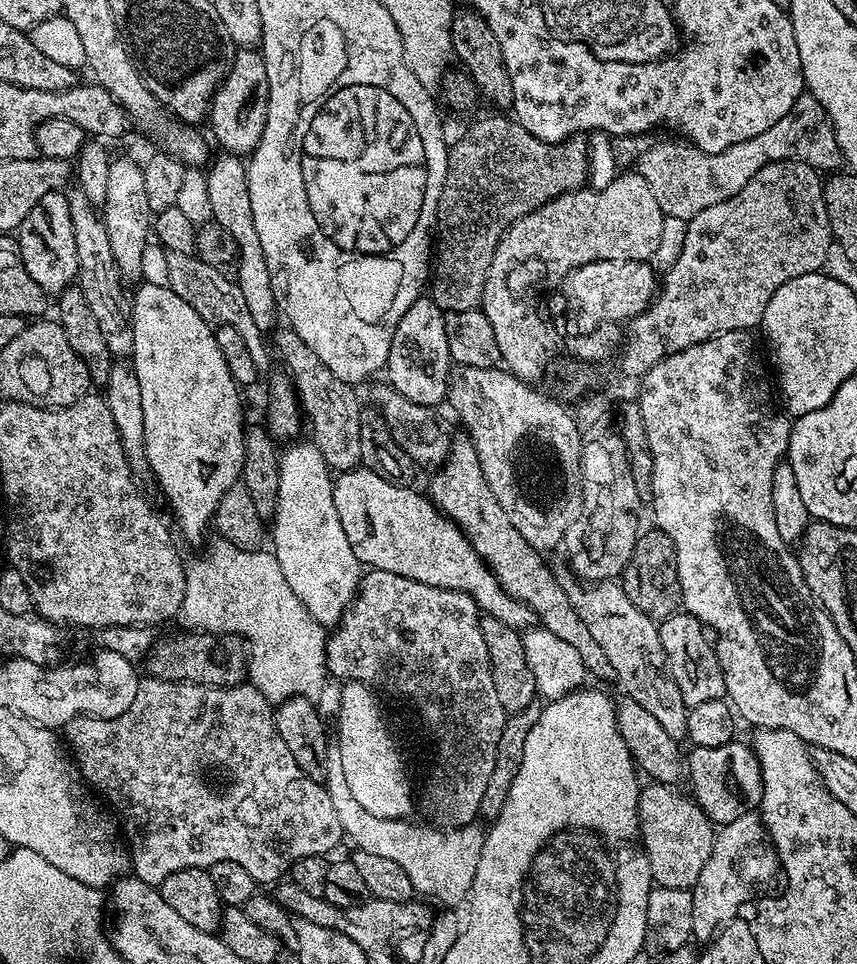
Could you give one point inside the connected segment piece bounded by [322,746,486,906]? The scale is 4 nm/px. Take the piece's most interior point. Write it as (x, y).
(440, 864)

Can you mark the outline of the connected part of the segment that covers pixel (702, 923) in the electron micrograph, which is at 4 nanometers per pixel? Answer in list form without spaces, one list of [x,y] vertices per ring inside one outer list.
[[[756,812],[742,814],[742,818],[736,818],[734,822],[723,825],[714,835],[711,844],[711,852],[703,866],[698,878],[690,889],[693,905],[693,923],[691,926],[692,937],[698,943],[707,943],[729,921],[736,918],[740,904],[747,901],[742,892],[745,886],[741,885],[734,872],[734,862],[740,852],[748,850],[748,844],[752,844],[758,836],[758,829],[763,824]]]

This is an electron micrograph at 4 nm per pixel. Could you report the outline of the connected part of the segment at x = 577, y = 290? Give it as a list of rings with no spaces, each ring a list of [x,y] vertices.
[[[595,260],[586,266],[576,268],[566,281],[570,300],[581,300],[581,308],[592,313],[598,320],[627,322],[648,309],[658,291],[658,276],[652,273],[651,263],[642,260]]]

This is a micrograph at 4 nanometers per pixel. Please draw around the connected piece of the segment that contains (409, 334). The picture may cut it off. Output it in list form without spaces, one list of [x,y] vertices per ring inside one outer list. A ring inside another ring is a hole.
[[[425,294],[416,300],[414,306],[402,314],[402,322],[398,322],[394,330],[386,365],[386,380],[390,387],[410,402],[429,410],[435,409],[435,404],[442,403],[448,392],[450,357],[446,346],[445,315],[431,295]]]

